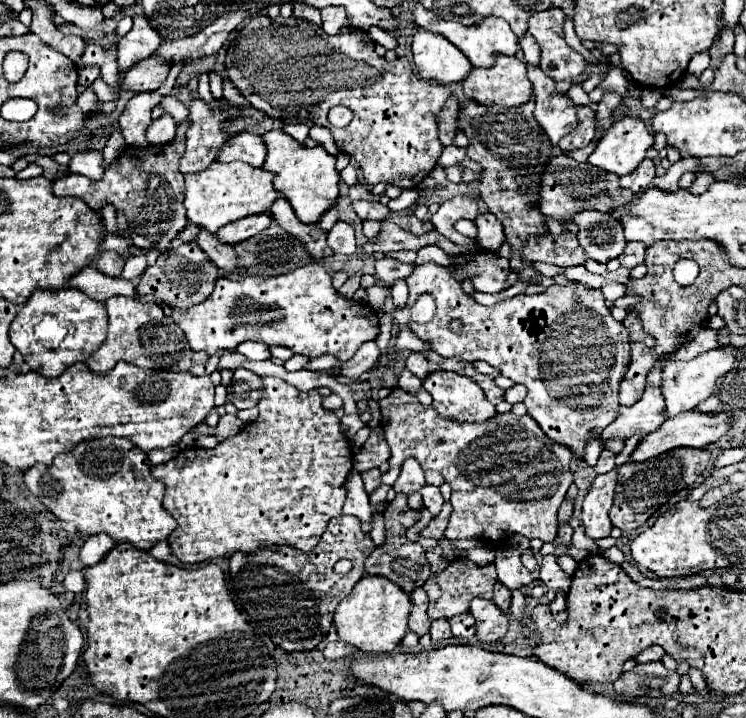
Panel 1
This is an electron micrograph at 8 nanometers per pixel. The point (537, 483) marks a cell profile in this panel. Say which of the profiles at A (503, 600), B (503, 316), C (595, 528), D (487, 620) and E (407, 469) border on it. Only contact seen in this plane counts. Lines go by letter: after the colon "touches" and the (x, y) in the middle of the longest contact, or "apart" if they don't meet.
A: apart
B: touches (547, 435)
C: apart
D: apart
E: touches (415, 460)

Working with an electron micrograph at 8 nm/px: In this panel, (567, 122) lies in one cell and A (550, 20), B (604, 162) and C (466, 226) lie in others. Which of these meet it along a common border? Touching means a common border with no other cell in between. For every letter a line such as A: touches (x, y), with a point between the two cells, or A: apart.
A: touches (545, 73)
B: apart
C: apart

